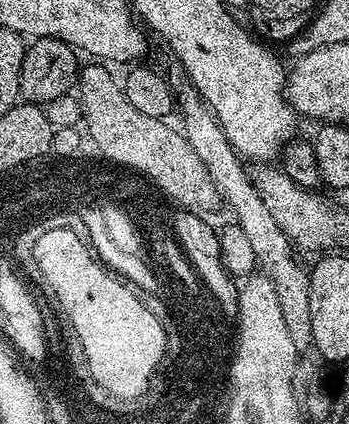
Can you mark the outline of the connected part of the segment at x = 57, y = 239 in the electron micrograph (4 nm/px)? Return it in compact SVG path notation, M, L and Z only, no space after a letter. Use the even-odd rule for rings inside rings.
M66 230L48 231L38 242L37 256L42 268L36 273L45 285L57 289L62 305L82 335L95 376L115 393L134 396L145 388L147 374L158 361L161 329L150 317L146 302L114 279L91 253L80 235Z

